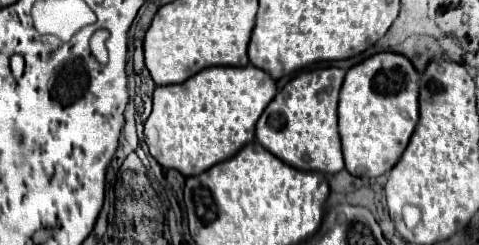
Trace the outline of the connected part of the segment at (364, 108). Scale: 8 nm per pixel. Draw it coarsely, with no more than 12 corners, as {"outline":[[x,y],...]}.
{"outline":[[377,53],[339,93],[345,169],[379,177],[419,121],[421,75]]}

